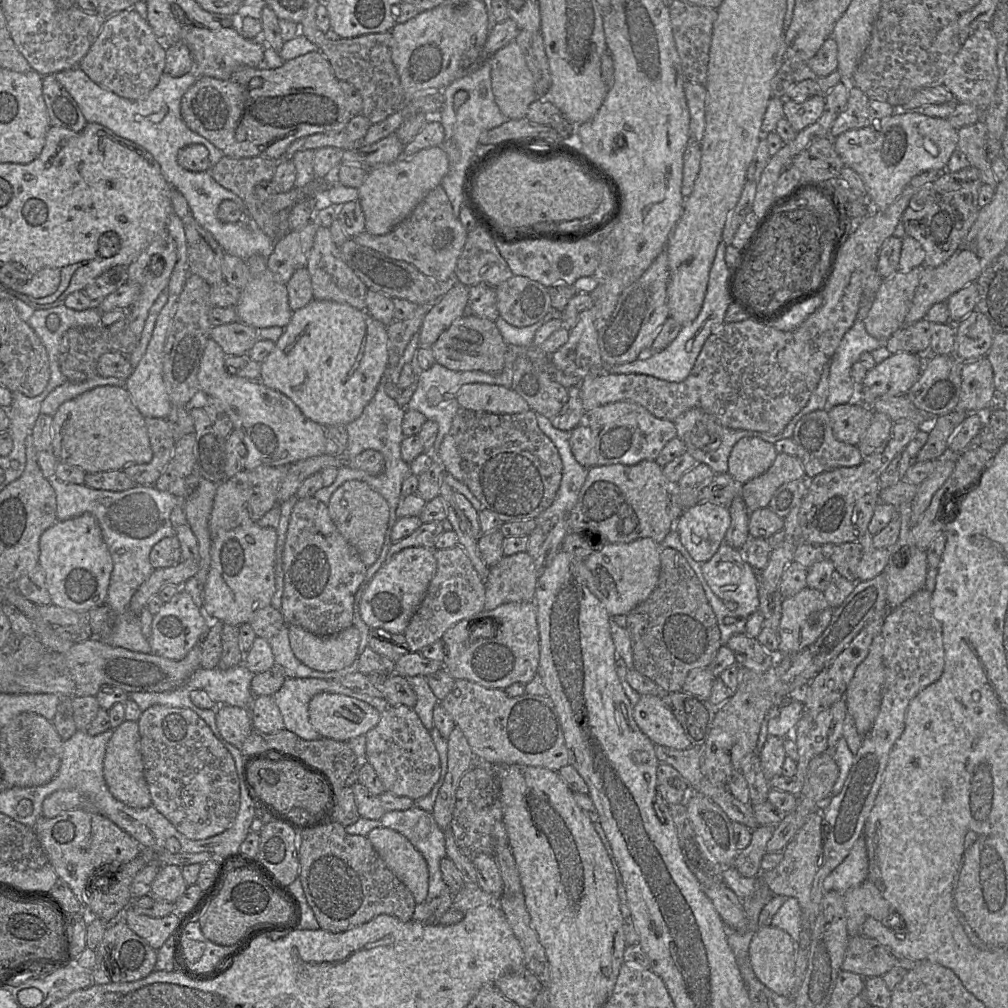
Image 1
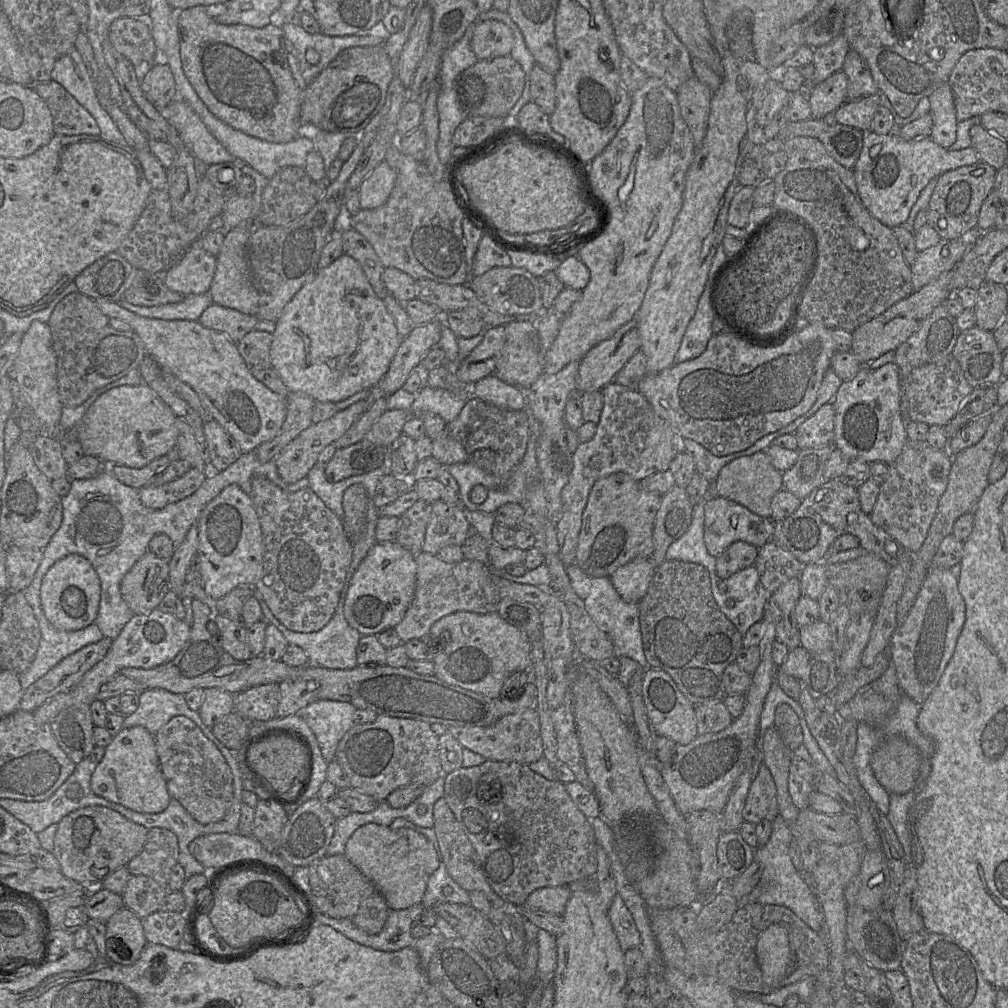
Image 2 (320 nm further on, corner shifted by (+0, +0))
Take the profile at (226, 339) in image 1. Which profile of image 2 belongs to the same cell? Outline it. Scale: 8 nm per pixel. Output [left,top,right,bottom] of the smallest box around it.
[198,303,260,341]

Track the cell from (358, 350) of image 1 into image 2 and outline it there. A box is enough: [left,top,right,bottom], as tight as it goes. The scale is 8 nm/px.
[271,254,402,403]

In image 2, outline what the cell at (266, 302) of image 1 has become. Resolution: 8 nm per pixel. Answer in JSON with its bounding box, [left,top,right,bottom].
[209,223,259,316]

